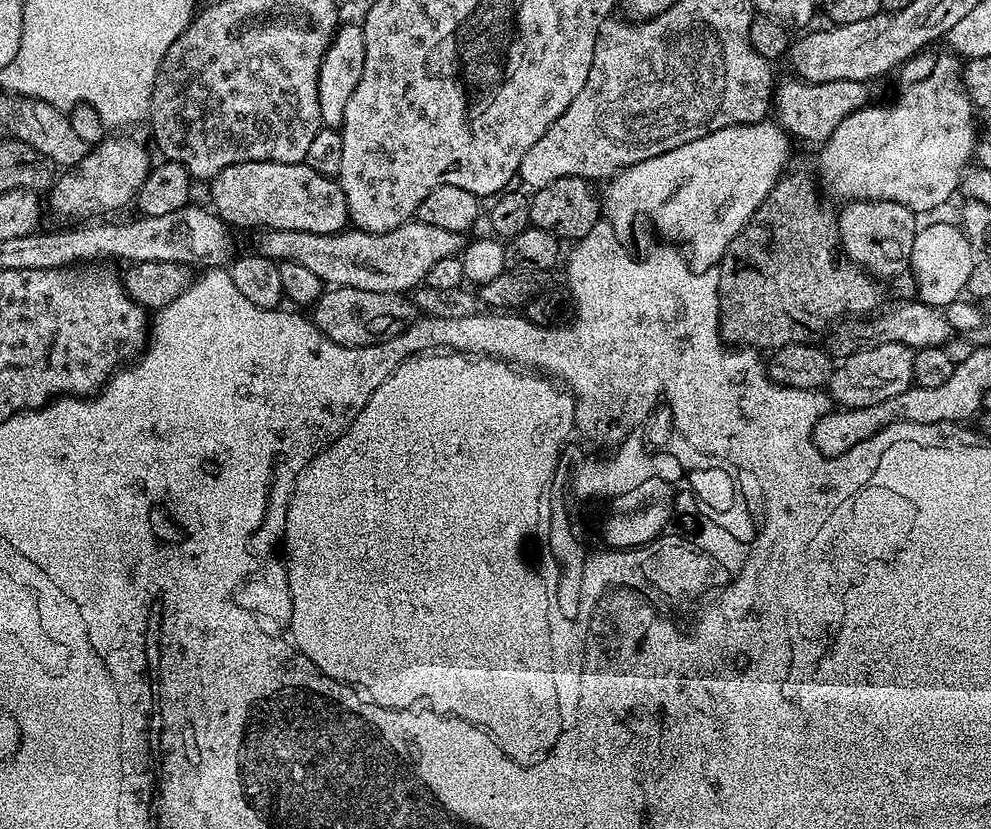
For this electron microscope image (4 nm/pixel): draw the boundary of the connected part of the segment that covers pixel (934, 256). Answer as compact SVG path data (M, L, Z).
M955 223L917 227L914 246L910 250L910 273L916 283L915 295L924 304L944 310L955 300L961 299L968 287L973 263L974 253L970 242Z

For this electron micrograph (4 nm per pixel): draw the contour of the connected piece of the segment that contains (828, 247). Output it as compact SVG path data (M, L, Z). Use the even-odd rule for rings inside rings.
M785 171L770 194L754 210L750 222L730 242L718 265L720 334L732 346L753 350L775 350L787 344L813 343L839 316L864 318L881 307L880 288L869 273L847 259L836 264L840 226L831 203L820 201L817 181L808 172Z

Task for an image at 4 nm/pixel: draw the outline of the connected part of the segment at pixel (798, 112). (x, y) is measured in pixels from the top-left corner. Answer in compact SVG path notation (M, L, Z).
M799 78L784 80L774 88L774 116L789 137L809 140L815 146L823 145L838 130L842 118L854 114L860 108L869 107L873 85L867 80L839 80L807 84Z

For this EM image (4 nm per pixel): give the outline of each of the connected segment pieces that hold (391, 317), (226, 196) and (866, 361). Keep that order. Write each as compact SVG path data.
M329 287L311 305L310 319L330 342L343 348L365 348L401 336L418 319L418 311L407 295L353 288Z
M238 162L234 166L226 166L210 181L212 187L212 204L217 216L229 226L240 228L256 228L255 230L298 230L310 234L334 234L343 232L349 227L346 198L339 183L331 176L318 174L318 170L310 170L306 163L287 164L286 162Z
M886 342L860 346L841 360L844 361L841 364L839 361L833 367L832 376L826 385L829 397L835 403L837 400L841 409L878 406L878 402L886 402L886 398L894 398L902 394L902 390L913 387L914 351L904 344Z

